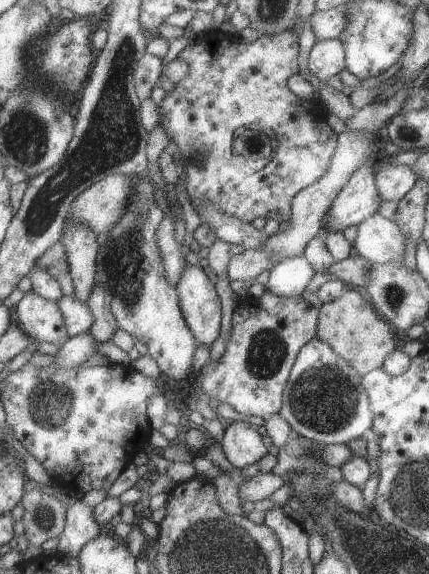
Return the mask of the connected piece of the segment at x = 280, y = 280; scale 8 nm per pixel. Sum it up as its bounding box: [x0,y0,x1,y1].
[264,255,315,297]

